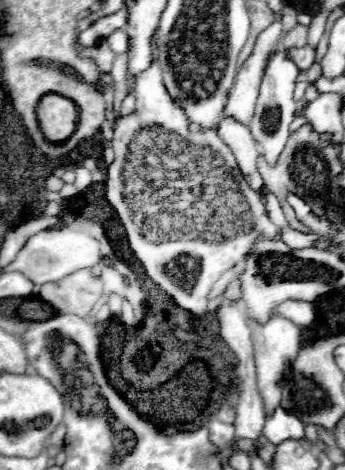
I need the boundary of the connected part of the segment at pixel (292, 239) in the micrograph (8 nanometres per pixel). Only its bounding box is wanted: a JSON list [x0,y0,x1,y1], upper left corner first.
[273,216,321,248]

